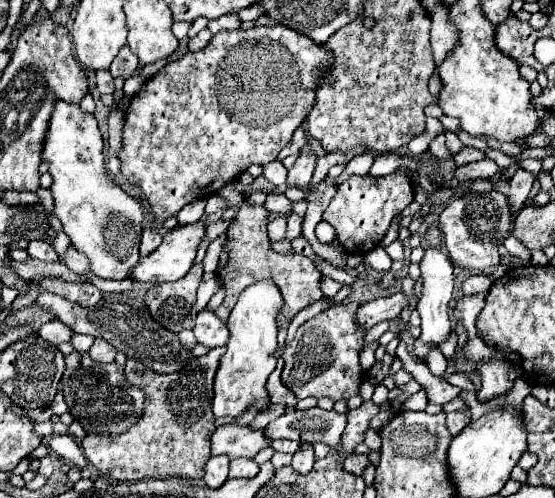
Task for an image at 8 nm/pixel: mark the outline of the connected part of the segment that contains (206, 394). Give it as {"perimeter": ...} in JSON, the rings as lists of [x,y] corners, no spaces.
{"perimeter":[[[226,347],[210,349],[208,355],[190,359],[172,375],[148,371],[140,361],[128,359],[124,365],[128,383],[146,393],[142,417],[120,435],[90,433],[82,441],[90,465],[94,465],[100,475],[116,481],[164,479],[172,475],[192,481],[202,479],[204,463],[210,459],[210,437],[216,429],[212,415],[212,383],[224,351]]]}

